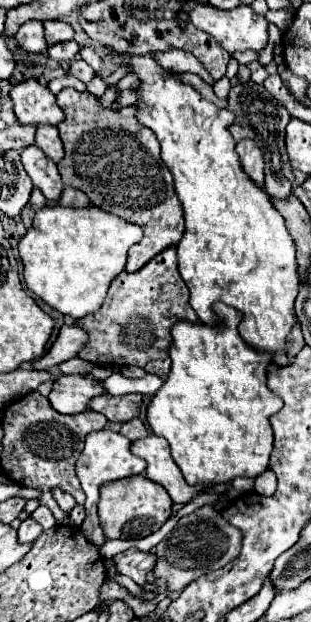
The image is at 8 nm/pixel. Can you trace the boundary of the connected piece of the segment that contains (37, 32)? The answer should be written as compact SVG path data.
M25 22L19 32L17 32L17 42L23 50L33 52L33 54L41 54L47 50L47 40L45 40L45 28L41 22Z

